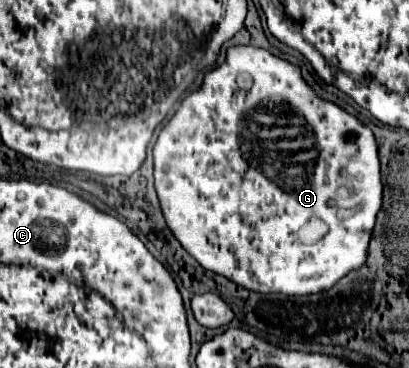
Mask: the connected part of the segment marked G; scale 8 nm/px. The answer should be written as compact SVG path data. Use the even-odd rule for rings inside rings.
M251 45L229 47L225 61L205 75L203 85L185 97L177 113L161 129L157 143L153 147L153 157L155 157L155 189L161 201L163 215L173 235L179 239L183 249L199 261L201 267L215 271L219 275L225 275L245 289L255 289L261 293L309 295L311 291L323 291L327 287L333 287L335 281L347 275L347 271L353 271L355 267L359 267L359 263L363 263L363 259L367 257L367 243L371 239L371 231L373 231L375 217L381 205L381 195L383 195L375 137L365 125L361 125L347 111L343 111L341 107L329 101L321 101L307 87L307 83L301 77L301 71L295 65L273 57L267 49L259 49Z

